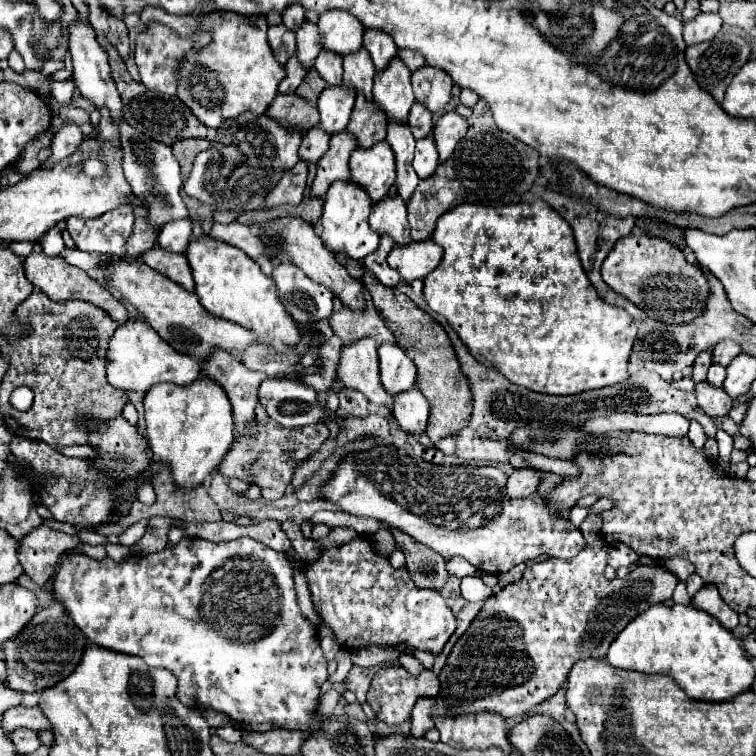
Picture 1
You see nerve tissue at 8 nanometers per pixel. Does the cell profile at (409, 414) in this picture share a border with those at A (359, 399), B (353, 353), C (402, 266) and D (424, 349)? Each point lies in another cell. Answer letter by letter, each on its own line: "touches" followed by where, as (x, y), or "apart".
A: apart
B: touches (393, 404)
C: apart
D: touches (429, 406)

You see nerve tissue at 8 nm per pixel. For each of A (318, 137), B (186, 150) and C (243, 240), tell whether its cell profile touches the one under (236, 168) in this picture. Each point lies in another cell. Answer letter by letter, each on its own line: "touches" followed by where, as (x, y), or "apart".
A: touches (299, 146)
B: touches (194, 159)
C: touches (224, 223)

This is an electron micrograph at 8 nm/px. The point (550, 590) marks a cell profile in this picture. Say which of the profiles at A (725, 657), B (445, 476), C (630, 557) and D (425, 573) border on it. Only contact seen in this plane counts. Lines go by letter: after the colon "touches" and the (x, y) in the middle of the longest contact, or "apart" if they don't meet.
A: touches (630, 622)
B: touches (570, 557)
C: touches (607, 554)
D: apart

